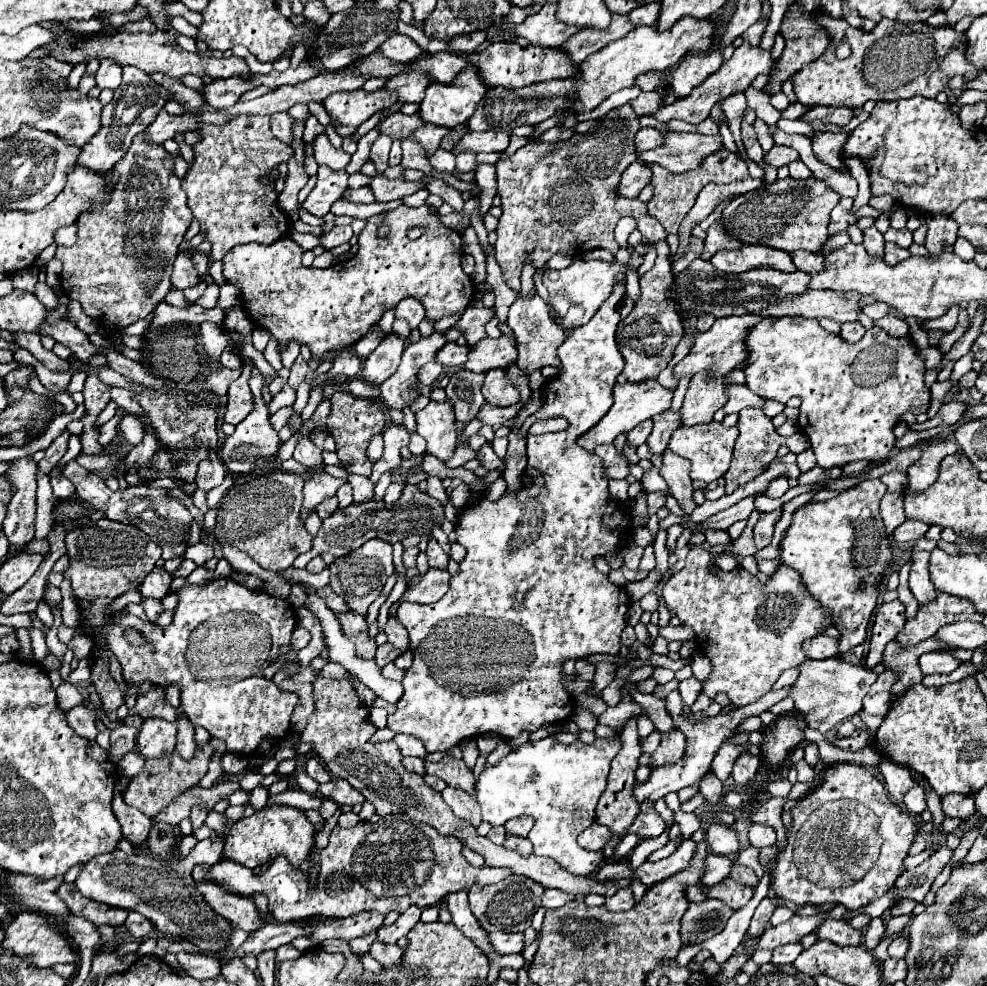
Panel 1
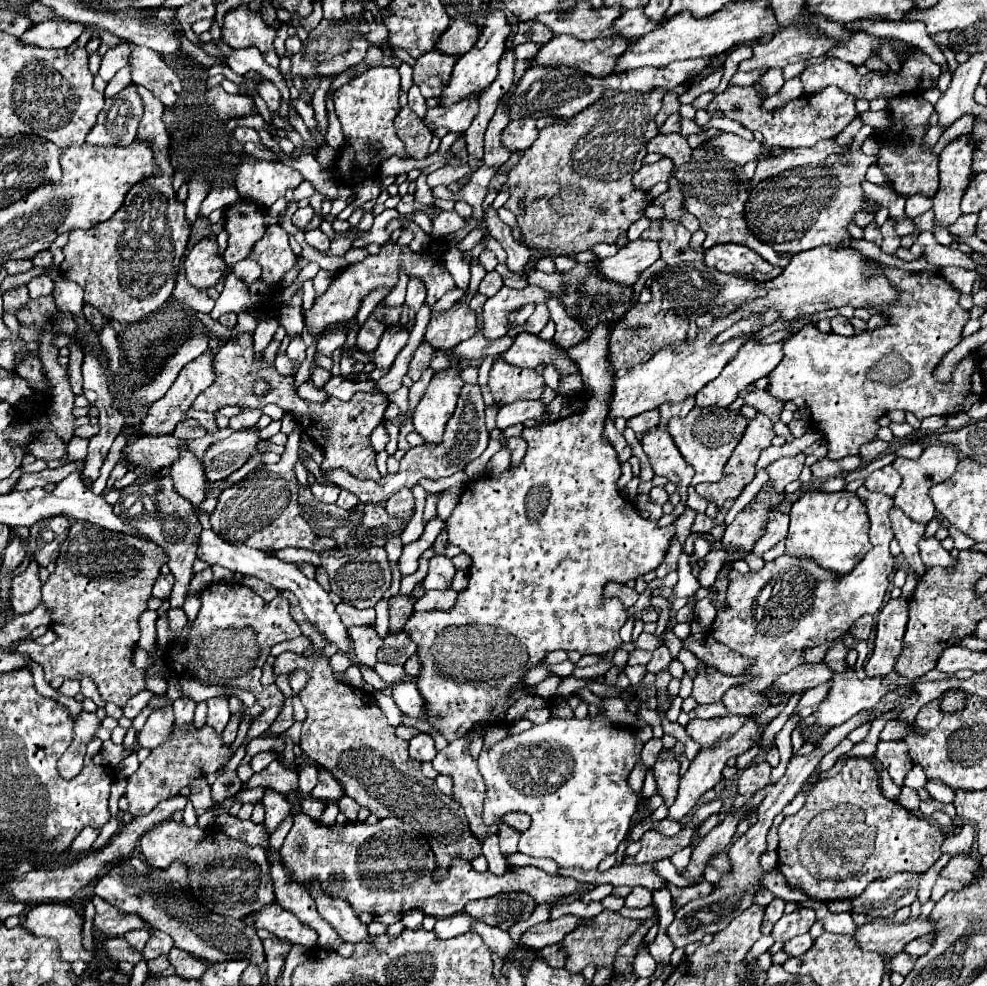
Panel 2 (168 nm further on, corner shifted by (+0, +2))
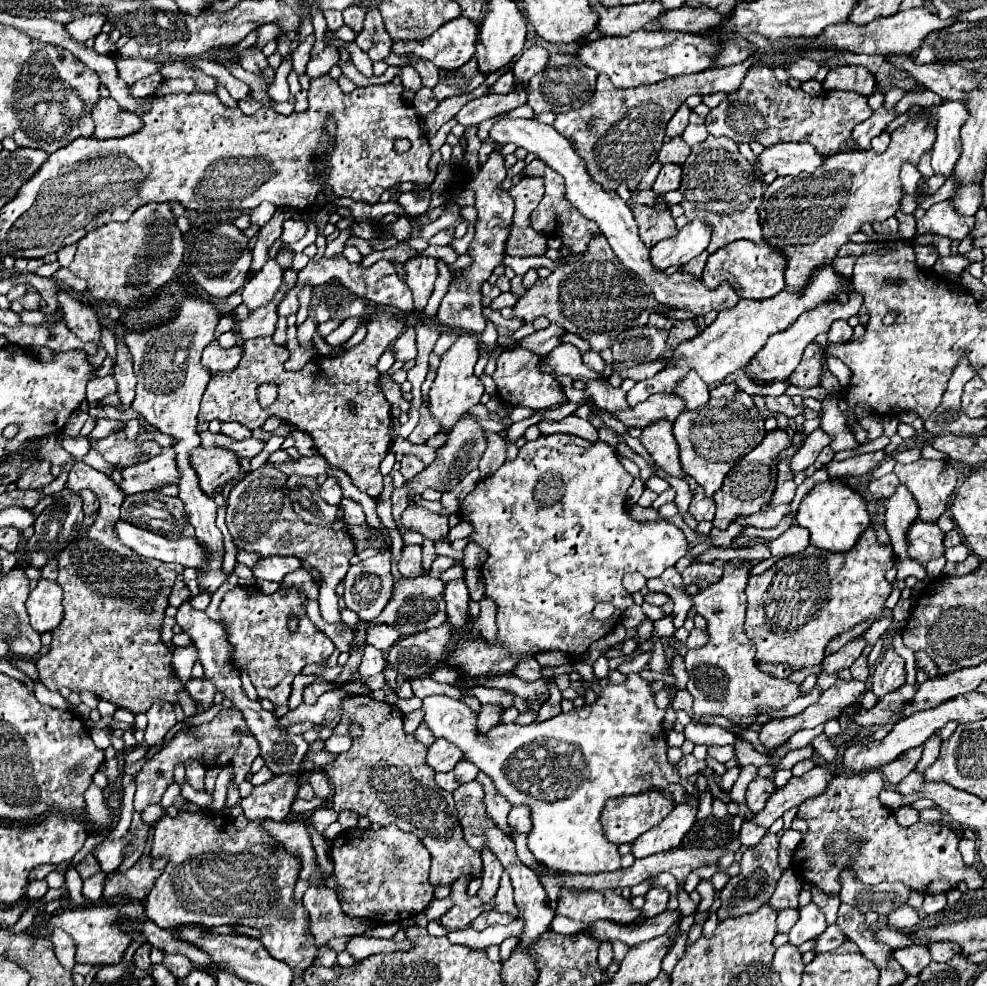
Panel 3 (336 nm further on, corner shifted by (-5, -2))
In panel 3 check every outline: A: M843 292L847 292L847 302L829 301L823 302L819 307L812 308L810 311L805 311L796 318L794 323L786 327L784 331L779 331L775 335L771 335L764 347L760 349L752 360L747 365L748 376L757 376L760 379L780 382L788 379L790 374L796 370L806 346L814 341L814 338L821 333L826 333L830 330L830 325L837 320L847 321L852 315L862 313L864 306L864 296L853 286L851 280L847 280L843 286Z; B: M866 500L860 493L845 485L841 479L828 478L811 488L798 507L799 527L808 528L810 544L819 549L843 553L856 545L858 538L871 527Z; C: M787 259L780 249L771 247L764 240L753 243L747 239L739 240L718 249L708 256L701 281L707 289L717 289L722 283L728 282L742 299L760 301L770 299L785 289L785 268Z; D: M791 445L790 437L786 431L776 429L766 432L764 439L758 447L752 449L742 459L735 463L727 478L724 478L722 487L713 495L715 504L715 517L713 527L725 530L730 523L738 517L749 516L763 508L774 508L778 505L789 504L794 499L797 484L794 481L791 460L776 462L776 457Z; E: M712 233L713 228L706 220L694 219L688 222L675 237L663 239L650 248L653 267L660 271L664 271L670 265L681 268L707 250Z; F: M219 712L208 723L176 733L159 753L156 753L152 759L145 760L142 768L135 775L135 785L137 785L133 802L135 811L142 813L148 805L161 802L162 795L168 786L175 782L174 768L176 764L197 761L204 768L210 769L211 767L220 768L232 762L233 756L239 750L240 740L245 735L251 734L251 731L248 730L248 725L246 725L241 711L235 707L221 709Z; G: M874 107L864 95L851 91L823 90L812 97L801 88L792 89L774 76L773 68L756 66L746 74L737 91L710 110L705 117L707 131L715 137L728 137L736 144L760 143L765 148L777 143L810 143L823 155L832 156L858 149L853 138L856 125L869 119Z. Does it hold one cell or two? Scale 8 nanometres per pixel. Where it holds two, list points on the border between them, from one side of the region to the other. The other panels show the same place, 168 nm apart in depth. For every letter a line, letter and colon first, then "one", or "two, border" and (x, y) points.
A: one
B: one
C: one
D: two, border (777, 463), (774, 492), (765, 507)
E: one
F: one
G: one

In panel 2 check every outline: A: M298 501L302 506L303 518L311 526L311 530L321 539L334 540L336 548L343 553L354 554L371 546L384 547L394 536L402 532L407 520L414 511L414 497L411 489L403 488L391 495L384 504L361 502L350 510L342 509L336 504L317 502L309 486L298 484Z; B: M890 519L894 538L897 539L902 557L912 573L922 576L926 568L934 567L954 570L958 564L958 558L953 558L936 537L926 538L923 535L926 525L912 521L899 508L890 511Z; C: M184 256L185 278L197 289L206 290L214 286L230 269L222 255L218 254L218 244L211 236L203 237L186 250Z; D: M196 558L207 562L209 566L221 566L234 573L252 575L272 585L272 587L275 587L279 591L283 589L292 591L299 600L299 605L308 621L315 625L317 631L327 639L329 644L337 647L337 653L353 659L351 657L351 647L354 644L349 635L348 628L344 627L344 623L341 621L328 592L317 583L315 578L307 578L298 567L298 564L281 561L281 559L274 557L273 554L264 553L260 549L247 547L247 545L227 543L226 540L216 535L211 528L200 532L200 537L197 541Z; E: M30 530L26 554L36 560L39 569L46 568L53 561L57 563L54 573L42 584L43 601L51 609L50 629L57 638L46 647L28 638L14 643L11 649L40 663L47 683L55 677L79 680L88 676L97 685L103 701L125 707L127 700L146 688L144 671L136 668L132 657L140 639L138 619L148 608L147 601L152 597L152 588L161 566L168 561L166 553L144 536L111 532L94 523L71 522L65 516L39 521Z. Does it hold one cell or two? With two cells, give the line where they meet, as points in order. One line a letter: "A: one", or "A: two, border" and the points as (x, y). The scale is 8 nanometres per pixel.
A: two, border (384, 504), (384, 508), (390, 514), (399, 515), (406, 521)
B: two, border (924, 536), (917, 544), (919, 558), (925, 568)
C: one
D: one
E: two, border (72, 522), (66, 537), (59, 547), (56, 561)

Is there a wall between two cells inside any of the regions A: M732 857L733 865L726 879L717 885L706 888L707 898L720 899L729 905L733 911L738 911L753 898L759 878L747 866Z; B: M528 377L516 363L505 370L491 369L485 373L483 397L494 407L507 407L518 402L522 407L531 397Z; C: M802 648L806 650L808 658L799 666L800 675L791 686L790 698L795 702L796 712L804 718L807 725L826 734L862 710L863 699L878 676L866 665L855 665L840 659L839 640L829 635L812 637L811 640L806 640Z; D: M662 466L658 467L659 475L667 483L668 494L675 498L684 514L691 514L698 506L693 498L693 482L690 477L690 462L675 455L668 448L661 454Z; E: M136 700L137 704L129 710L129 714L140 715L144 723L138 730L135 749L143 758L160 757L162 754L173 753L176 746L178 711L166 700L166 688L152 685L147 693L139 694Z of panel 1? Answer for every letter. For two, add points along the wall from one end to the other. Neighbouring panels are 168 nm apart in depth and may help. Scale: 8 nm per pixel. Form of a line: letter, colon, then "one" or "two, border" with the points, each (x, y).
A: two, border (728, 877), (731, 876), (742, 884), (747, 884), (754, 888)
B: two, border (504, 370), (504, 373), (518, 391), (519, 401)
C: two, border (838, 656), (821, 659), (808, 658)
D: one
E: two, border (144, 720), (146, 718), (158, 717), (175, 724)

